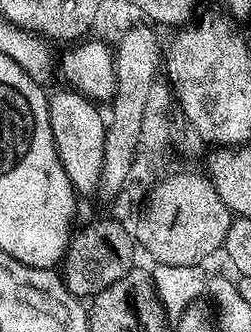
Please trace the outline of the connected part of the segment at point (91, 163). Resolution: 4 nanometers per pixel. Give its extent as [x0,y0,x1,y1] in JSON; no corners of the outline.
[48,87,105,194]

